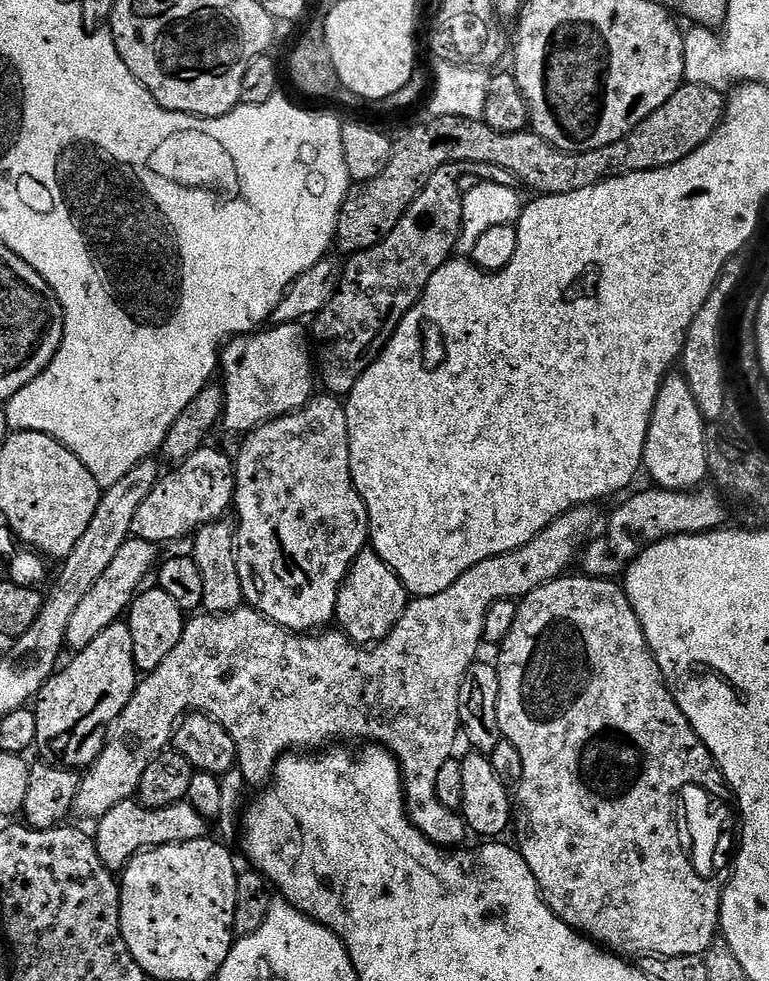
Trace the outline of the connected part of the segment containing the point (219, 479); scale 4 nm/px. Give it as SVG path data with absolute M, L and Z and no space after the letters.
M205 446L197 450L190 458L186 458L181 464L175 465L171 469L173 472L165 471L160 479L156 481L154 490L150 490L150 494L146 494L146 502L142 502L142 506L138 506L138 514L134 514L134 522L132 523L132 536L138 540L148 540L151 544L163 546L167 540L180 540L183 536L191 537L201 526L205 524L215 524L217 520L225 515L224 511L233 507L236 498L236 465L231 455L227 456L224 452L219 452L216 448Z

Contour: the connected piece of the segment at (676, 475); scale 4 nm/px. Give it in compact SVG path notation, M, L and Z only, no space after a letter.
M668 375L658 390L646 434L642 468L652 475L653 485L667 488L669 492L696 490L703 485L700 484L703 480L709 479L706 421L683 375Z

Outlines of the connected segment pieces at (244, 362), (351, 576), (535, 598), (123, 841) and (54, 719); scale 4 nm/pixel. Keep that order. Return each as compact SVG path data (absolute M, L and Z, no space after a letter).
M303 323L299 324L278 324L269 327L269 332L265 330L257 331L255 334L248 334L235 337L228 341L226 347L222 352L222 376L224 372L224 381L222 387L224 390L224 418L222 421L222 428L228 432L240 432L239 434L247 434L254 431L255 428L262 424L269 424L271 420L276 420L280 416L289 416L291 412L296 412L299 408L303 408L309 400L313 399L314 391L312 387L318 384L318 376L314 371L314 348L310 343L309 333L306 331Z
M365 550L358 554L344 583L340 585L336 603L335 623L353 644L375 646L387 638L408 609L410 594L404 583L382 562L377 552Z
M565 574L559 580L551 580L550 583L535 588L529 596L523 597L516 606L514 626L510 626L510 634L506 634L503 644L498 648L498 726L501 737L518 746L518 754L522 757L522 782L517 784L514 794L516 827L518 826L520 834L518 851L523 854L523 860L534 874L540 894L550 906L551 912L579 934L588 936L613 953L633 956L632 958L682 954L703 956L718 936L721 889L715 888L711 879L699 876L694 870L678 823L678 797L689 786L723 785L725 778L710 750L690 726L686 714L682 714L682 710L674 702L656 656L646 642L638 614L634 614L623 587L612 578L572 575Z
M135 799L123 800L114 806L105 816L100 817L95 825L94 839L96 849L106 867L123 870L128 861L141 850L157 847L161 844L181 844L187 840L205 839L209 821L194 808L192 804L181 802L146 808Z
M117 622L106 626L90 646L71 657L68 665L65 663L42 686L39 696L34 701L34 711L37 718L37 736L35 747L45 752L45 757L56 762L63 762L73 770L87 769L98 758L104 748L105 737L101 735L126 710L126 702L134 694L138 683L138 669L136 666L136 647L131 630L127 623Z

